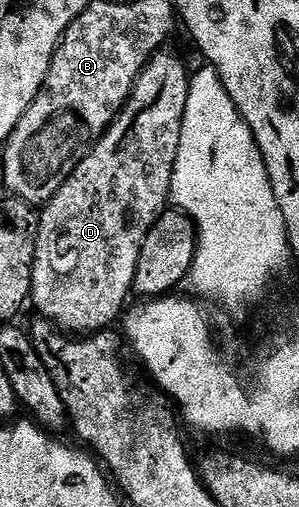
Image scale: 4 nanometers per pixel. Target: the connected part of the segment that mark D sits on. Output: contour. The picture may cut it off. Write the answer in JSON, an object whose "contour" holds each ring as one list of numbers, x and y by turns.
{"contour":[[170,50,154,54,134,82,126,106,110,122,110,128,102,134,98,144,82,158,80,165,76,165,68,181,64,181,58,192,44,204,38,216,29,302,32,307,34,303,41,318,71,336,85,337,95,331,105,331,113,328,117,319,119,322,123,318,126,298,131,298,134,290,136,261,140,261,144,237,167,210,191,77,185,61]]}

